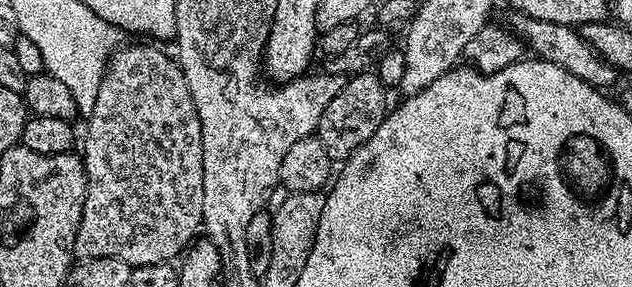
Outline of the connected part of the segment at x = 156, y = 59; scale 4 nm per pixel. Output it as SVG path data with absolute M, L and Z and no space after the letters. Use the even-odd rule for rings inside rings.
M126 43L114 52L105 67L99 98L87 117L85 136L83 132L87 194L73 247L78 261L119 258L131 266L167 264L176 261L203 228L203 142L199 114L195 114L195 102L191 102L191 90L187 90L187 78L180 64L170 53L168 56L160 52L156 43L145 43L149 44Z

